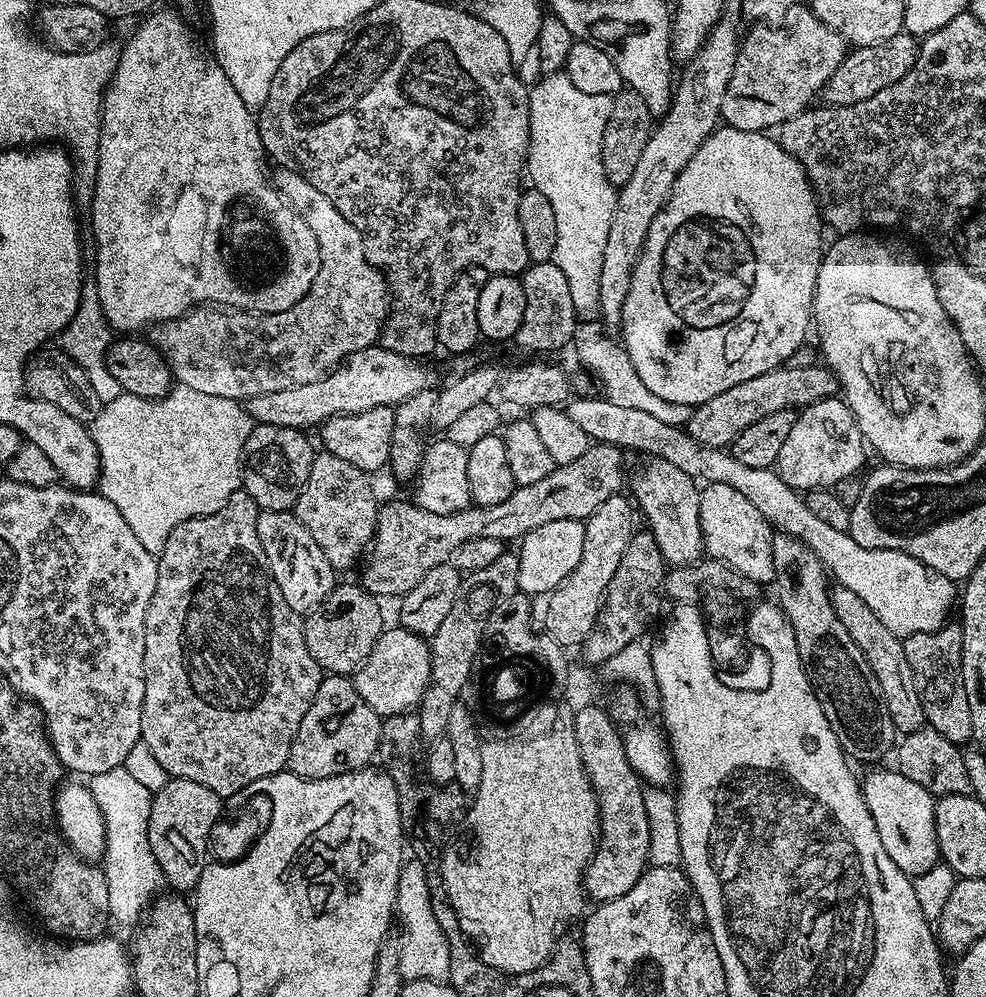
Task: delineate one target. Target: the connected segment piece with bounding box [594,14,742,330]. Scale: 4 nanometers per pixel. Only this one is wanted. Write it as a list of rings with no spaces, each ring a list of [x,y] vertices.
[[[725,14],[718,23],[712,27],[706,38],[703,48],[698,54],[683,65],[684,73],[679,73],[674,84],[672,94],[672,107],[667,114],[653,127],[650,138],[646,142],[646,150],[642,150],[642,158],[638,158],[638,166],[634,166],[634,174],[630,174],[628,181],[619,189],[616,198],[614,218],[610,218],[610,234],[606,234],[606,254],[602,254],[602,274],[595,277],[596,292],[600,295],[600,316],[605,329],[619,329],[622,318],[622,306],[626,302],[626,290],[630,288],[632,267],[644,248],[646,234],[650,222],[659,214],[662,206],[667,204],[668,196],[672,193],[672,186],[681,170],[690,162],[690,158],[698,152],[698,146],[706,142],[706,138],[716,131],[721,123],[722,98],[726,98],[726,86],[730,82],[730,74],[734,74],[736,54],[740,51],[742,32],[736,29],[736,24]]]

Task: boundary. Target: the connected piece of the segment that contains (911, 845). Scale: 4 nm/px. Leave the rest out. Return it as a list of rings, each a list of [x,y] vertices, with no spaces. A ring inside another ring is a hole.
[[[880,768],[877,770],[877,772],[872,772],[869,774],[868,777],[863,777],[862,780],[862,787],[864,789],[864,801],[866,802],[866,806],[870,810],[870,818],[874,818],[874,826],[878,826],[878,838],[882,838],[882,846],[886,850],[886,854],[890,854],[890,859],[893,860],[894,866],[898,866],[898,870],[902,870],[906,875],[908,875],[910,878],[918,877],[922,874],[926,874],[928,870],[930,870],[932,867],[934,867],[938,861],[940,860],[940,847],[938,846],[938,838],[936,837],[936,800],[932,795],[927,792],[926,790],[922,790],[922,786],[918,786],[918,782],[910,782],[910,778],[906,778],[900,771],[898,770],[891,770],[892,772],[887,772],[886,769]]]

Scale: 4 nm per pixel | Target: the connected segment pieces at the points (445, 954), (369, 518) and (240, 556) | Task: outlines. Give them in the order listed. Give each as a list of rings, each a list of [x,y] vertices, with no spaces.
[[[415,858],[405,859],[400,867],[398,878],[398,894],[396,895],[396,911],[398,917],[398,935],[400,938],[400,973],[405,981],[409,980],[443,980],[447,981],[450,970],[450,954],[452,949],[446,934],[442,934],[442,926],[438,926],[438,918],[434,918],[430,886],[426,886],[428,869]]]
[[[320,450],[313,455],[310,478],[306,478],[296,500],[294,515],[310,530],[310,538],[322,546],[322,554],[337,570],[355,569],[376,534],[378,499],[368,480],[371,480],[369,473],[358,470],[358,466],[350,466],[350,462]]]
[[[241,490],[230,494],[230,498],[226,502],[226,506],[222,506],[222,510],[218,510],[214,514],[190,518],[186,522],[174,526],[174,530],[170,530],[170,534],[166,538],[166,546],[158,554],[156,561],[158,566],[158,586],[154,586],[154,598],[150,598],[150,606],[146,610],[146,622],[144,623],[146,626],[146,654],[144,655],[144,701],[142,702],[141,741],[146,746],[150,746],[150,751],[154,753],[154,758],[158,758],[159,765],[162,766],[162,770],[168,772],[169,777],[186,778],[190,782],[202,782],[202,786],[210,786],[210,790],[214,790],[214,794],[218,794],[222,798],[230,798],[243,788],[251,788],[254,782],[258,782],[267,776],[275,776],[276,773],[287,769],[288,755],[290,754],[290,746],[294,742],[294,734],[298,734],[298,726],[302,726],[302,718],[306,718],[306,710],[310,710],[310,706],[314,702],[314,694],[318,694],[318,686],[322,679],[322,669],[318,666],[318,662],[314,662],[314,658],[310,658],[310,650],[306,650],[304,622],[301,613],[290,610],[290,606],[286,606],[286,598],[282,598],[282,590],[278,590],[278,582],[274,582],[274,578],[268,569],[266,554],[262,550],[262,542],[258,542],[258,518],[261,511],[262,509],[254,502],[254,498],[250,498],[248,492]]]

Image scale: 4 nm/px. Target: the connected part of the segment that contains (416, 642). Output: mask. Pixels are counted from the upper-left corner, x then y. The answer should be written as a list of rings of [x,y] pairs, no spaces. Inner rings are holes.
[[[399,626],[385,627],[366,662],[354,673],[356,693],[382,718],[413,711],[430,682],[431,657],[432,650],[425,637]]]

